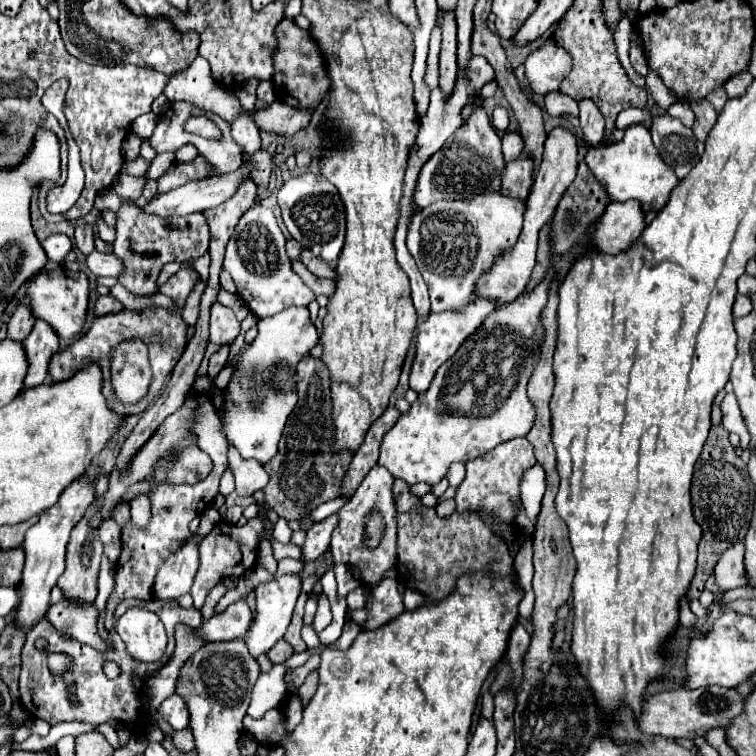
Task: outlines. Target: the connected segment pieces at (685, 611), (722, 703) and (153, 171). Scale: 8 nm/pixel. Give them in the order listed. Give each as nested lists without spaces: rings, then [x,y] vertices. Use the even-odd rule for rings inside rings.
[[[686,596],[680,598],[680,622],[682,622],[682,626],[692,626],[696,622],[696,616],[690,612]]]
[[[712,686],[712,688],[698,688],[698,690],[670,690],[670,692],[658,692],[648,696],[642,702],[640,716],[636,716],[636,724],[640,732],[664,736],[664,738],[696,738],[704,736],[708,730],[724,726],[728,728],[730,722],[742,714],[744,698],[736,694],[734,688],[724,686]]]
[[[172,152],[158,154],[158,156],[150,162],[150,180],[158,180],[172,164],[174,164],[174,154],[172,154]]]

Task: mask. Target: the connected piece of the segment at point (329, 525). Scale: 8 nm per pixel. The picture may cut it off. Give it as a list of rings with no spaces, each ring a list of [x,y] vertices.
[[[332,514],[332,516],[328,516],[326,520],[314,524],[314,526],[306,532],[306,542],[304,542],[304,546],[300,548],[300,550],[302,550],[302,558],[300,558],[302,564],[318,560],[318,558],[330,548],[330,536],[332,536],[336,524],[338,524],[338,514]]]

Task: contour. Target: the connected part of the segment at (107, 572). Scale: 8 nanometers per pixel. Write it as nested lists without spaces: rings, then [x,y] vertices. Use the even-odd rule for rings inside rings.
[[[103,554],[98,577],[98,595],[95,599],[95,606],[99,611],[99,616],[106,607],[106,602],[110,597],[114,584],[114,566],[106,555]]]

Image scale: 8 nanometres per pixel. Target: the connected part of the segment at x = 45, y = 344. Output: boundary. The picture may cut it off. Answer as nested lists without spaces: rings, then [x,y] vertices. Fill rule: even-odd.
[[[36,320],[32,332],[22,342],[22,348],[28,356],[28,372],[26,372],[22,390],[28,390],[32,386],[40,386],[46,382],[48,364],[50,364],[50,358],[58,352],[60,340],[44,320]]]

